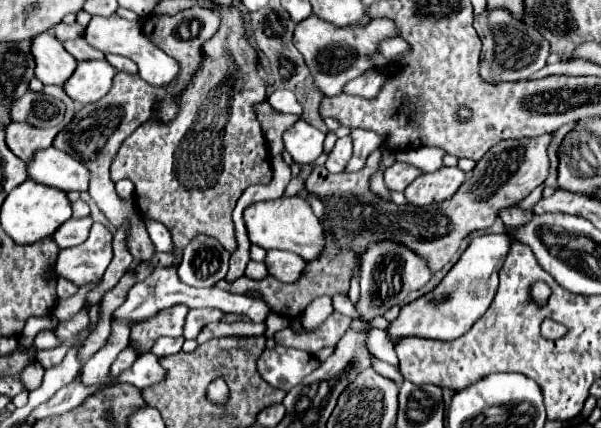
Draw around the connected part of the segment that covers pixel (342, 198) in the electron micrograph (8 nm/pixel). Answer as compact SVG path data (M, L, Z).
M551 135L501 141L475 165L475 169L467 175L465 183L455 193L455 197L439 205L427 205L427 207L417 207L417 205L399 207L391 201L385 201L369 193L369 189L363 187L363 175L379 167L379 161L381 161L379 151L373 151L367 159L365 169L357 173L331 175L325 169L325 165L315 165L311 175L305 179L305 189L311 193L319 193L327 199L325 217L329 225L333 227L337 239L333 241L327 235L327 245L325 245L323 255L311 261L307 269L303 271L303 277L299 277L299 281L295 283L281 283L269 275L263 281L251 281L247 277L241 277L233 283L221 281L217 283L217 287L223 287L225 291L231 291L231 293L245 293L247 289L259 289L259 293L263 295L271 311L285 315L289 319L295 319L303 315L305 307L315 297L321 297L321 295L333 297L335 293L341 293L341 291L347 293L349 277L355 265L355 255L361 255L361 251L367 249L369 243L375 243L381 239L403 241L403 245L407 245L409 249L415 249L415 253L423 253L431 269L439 271L457 253L465 237L469 237L473 231L489 229L499 209L509 207L511 203L517 203L541 183L541 151L547 149L549 141L551 141Z

